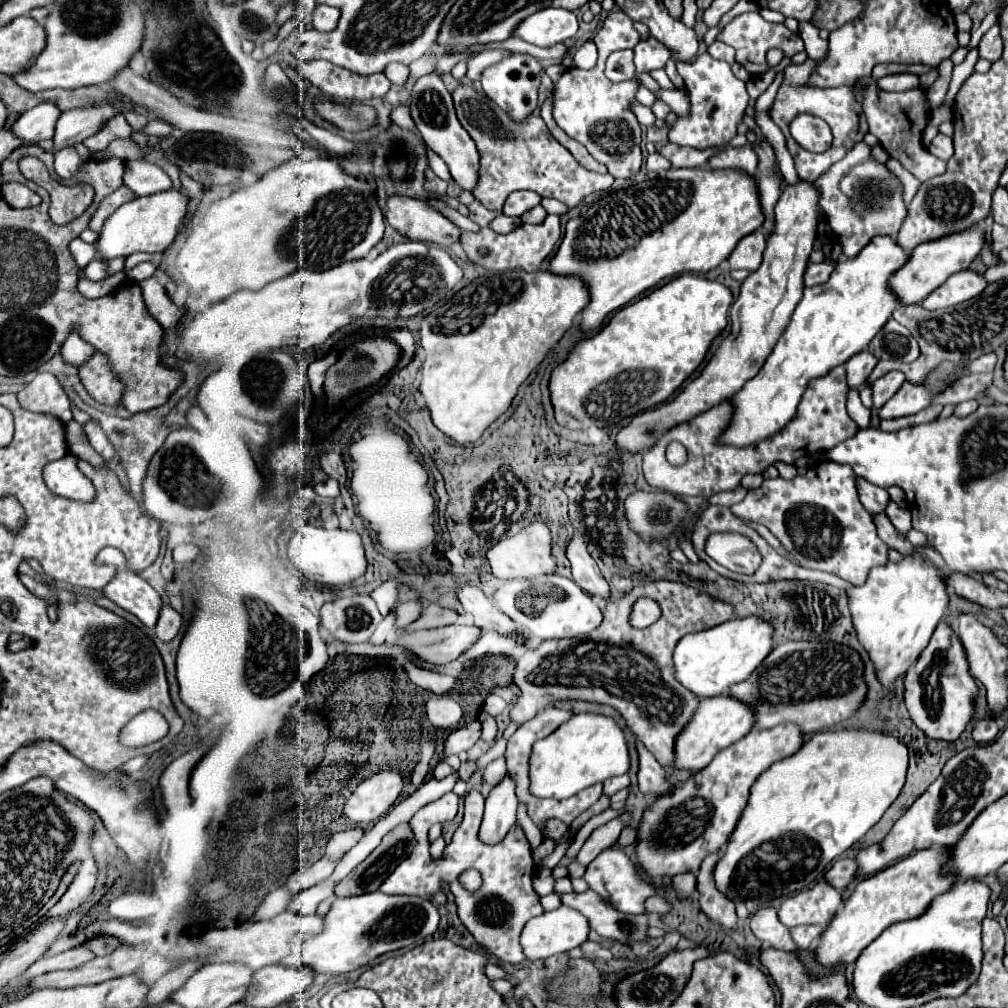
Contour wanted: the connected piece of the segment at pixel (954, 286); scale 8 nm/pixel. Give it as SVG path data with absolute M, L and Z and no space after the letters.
M972 268L960 270L960 272L952 274L940 288L936 288L928 298L924 298L922 306L926 306L928 310L956 306L964 300L978 296L986 288L986 284L988 282L986 282L984 274L980 274Z

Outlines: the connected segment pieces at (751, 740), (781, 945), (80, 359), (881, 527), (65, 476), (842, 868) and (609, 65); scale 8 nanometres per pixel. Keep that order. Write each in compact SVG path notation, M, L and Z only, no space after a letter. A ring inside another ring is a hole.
M780 724L770 730L752 730L740 742L734 742L732 746L720 750L706 768L694 772L688 780L672 784L672 788L666 794L658 794L658 798L654 798L650 806L644 810L642 822L638 826L636 864L642 870L642 874L648 876L650 880L664 880L666 876L698 872L702 860L710 854L720 852L722 846L730 840L730 834L740 818L742 806L746 806L746 798L750 796L750 786L756 782L756 778L770 764L784 760L786 756L792 756L800 746L802 734L794 724Z
M762 908L752 916L750 928L756 938L760 938L764 944L768 944L772 948L786 950L786 952L796 950L790 934L788 934L788 928L778 928L778 922L780 920L778 920L774 908Z
M71 332L60 353L64 361L76 367L83 365L94 353L94 348L81 339L77 332Z
M882 514L882 518L874 518L876 528L878 528L878 536L894 550L898 550L900 554L912 554L916 550L916 546L912 546L902 534L898 534L898 530L894 530L892 522Z
M66 454L60 460L54 460L44 466L46 486L58 494L72 500L92 501L96 491L91 483L76 466L78 456Z
M842 858L842 860L836 860L832 864L832 868L826 872L826 880L830 884L834 884L834 888L838 888L838 890L846 890L856 880L856 874L858 874L856 860Z
M618 50L612 52L606 60L606 76L612 82L622 82L635 76L634 52L632 50Z

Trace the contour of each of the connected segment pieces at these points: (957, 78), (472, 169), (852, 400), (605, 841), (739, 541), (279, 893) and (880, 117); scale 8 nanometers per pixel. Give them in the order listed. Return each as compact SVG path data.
M972 48L972 50L966 54L964 62L962 62L962 64L958 64L958 66L954 66L954 74L952 74L950 90L948 90L948 96L946 96L946 100L944 100L944 102L948 102L948 104L952 104L952 102L954 102L956 90L962 86L962 80L966 80L966 78L974 72L974 64L976 64L976 60L978 60L978 50L976 50L976 48Z
M442 54L436 62L436 72L426 74L416 80L412 92L410 92L410 114L412 120L422 134L424 142L448 164L452 178L464 188L472 190L476 182L476 170L478 170L478 150L474 140L468 136L468 132L462 128L462 124L456 118L452 94L446 90L442 82L442 74L450 72L458 64L458 54Z
M850 390L848 394L848 414L850 418L860 426L860 428L870 428L870 410L862 406L860 398L858 398L858 392L856 390Z
M622 814L620 818L614 818L614 820L610 820L608 824L596 828L596 830L590 834L590 838L584 842L582 850L578 852L576 862L582 864L582 866L588 866L588 864L592 862L592 858L596 858L602 848L608 848L608 846L616 844L616 840L618 840L618 836L620 836L620 830L628 824L628 820L630 820L630 816L628 816L628 814Z
M712 534L706 542L706 552L718 564L740 574L752 574L760 564L760 554L756 546L748 538L738 534Z
M286 888L274 890L270 896L266 896L266 898L264 898L264 902L260 904L260 908L256 910L258 920L270 920L270 918L274 918L276 914L284 912L290 900L292 900L292 896L288 894L288 890L286 890Z
M866 78L866 82L862 84L868 84L866 90L870 90L870 94L866 94L866 102L864 102L864 114L866 114L866 120L868 120L868 126L870 126L870 132L880 140L882 148L892 156L896 158L898 162L902 162L902 166L906 166L906 170L910 170L918 180L926 182L934 176L940 176L946 172L946 162L932 156L920 142L922 142L922 130L926 128L928 124L928 112L930 108L924 104L924 92L918 88L918 90L906 90L902 94L890 94L890 92L882 92L876 88L876 82L872 78Z

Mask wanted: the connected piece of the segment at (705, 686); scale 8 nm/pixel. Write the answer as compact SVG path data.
M756 616L728 620L710 630L686 634L676 644L672 656L676 668L674 676L684 688L688 688L698 698L720 696L728 692L730 686L746 680L762 662L762 658L766 658L766 652L770 652L772 646L772 624Z

